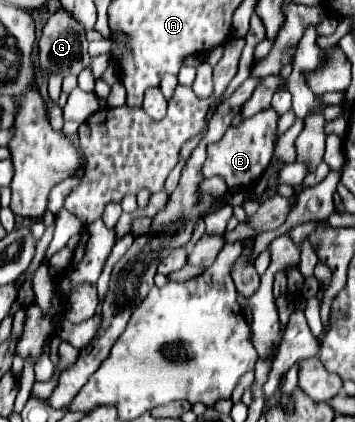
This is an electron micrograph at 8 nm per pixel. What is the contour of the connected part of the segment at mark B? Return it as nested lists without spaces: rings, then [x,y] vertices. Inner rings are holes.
[[[265,110],[249,120],[243,120],[239,126],[229,126],[229,130],[219,142],[207,146],[207,160],[201,166],[203,178],[221,176],[227,184],[227,190],[253,186],[263,176],[263,170],[269,166],[269,160],[273,156],[273,136],[277,128],[277,118],[279,116],[273,110]]]

